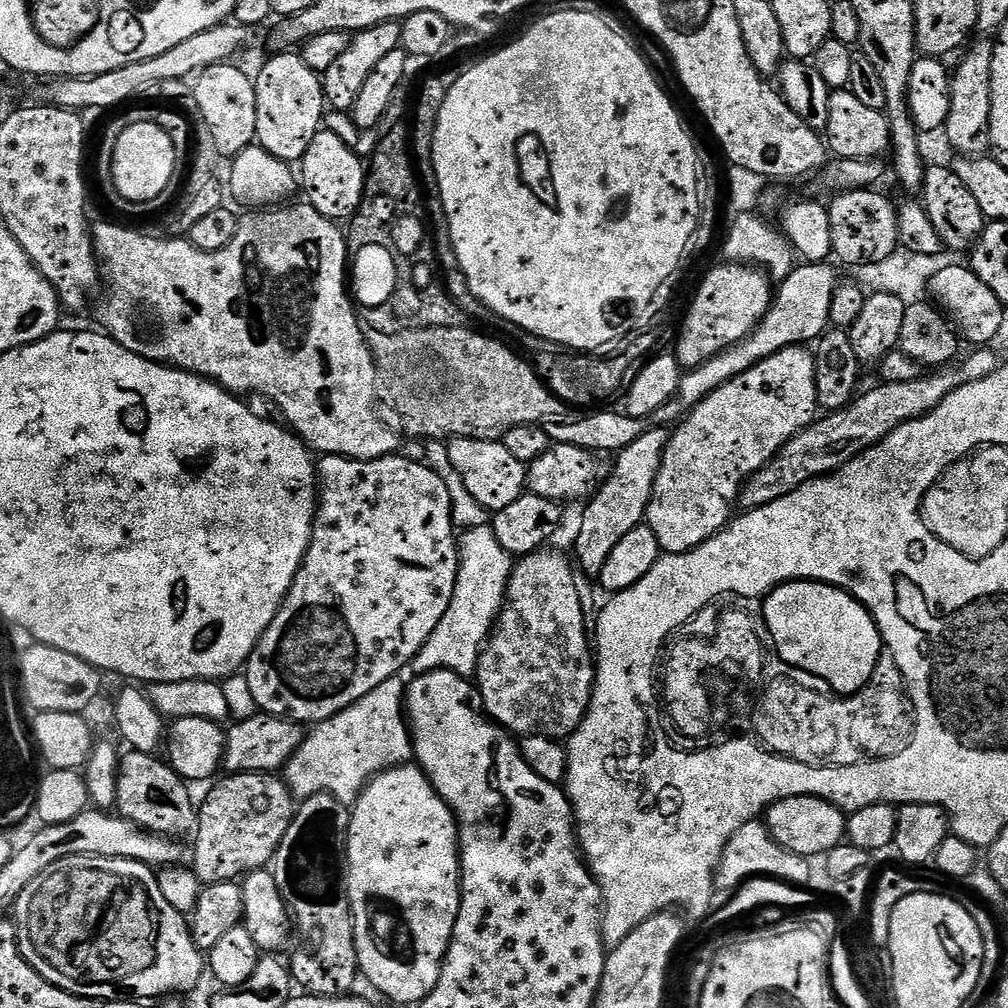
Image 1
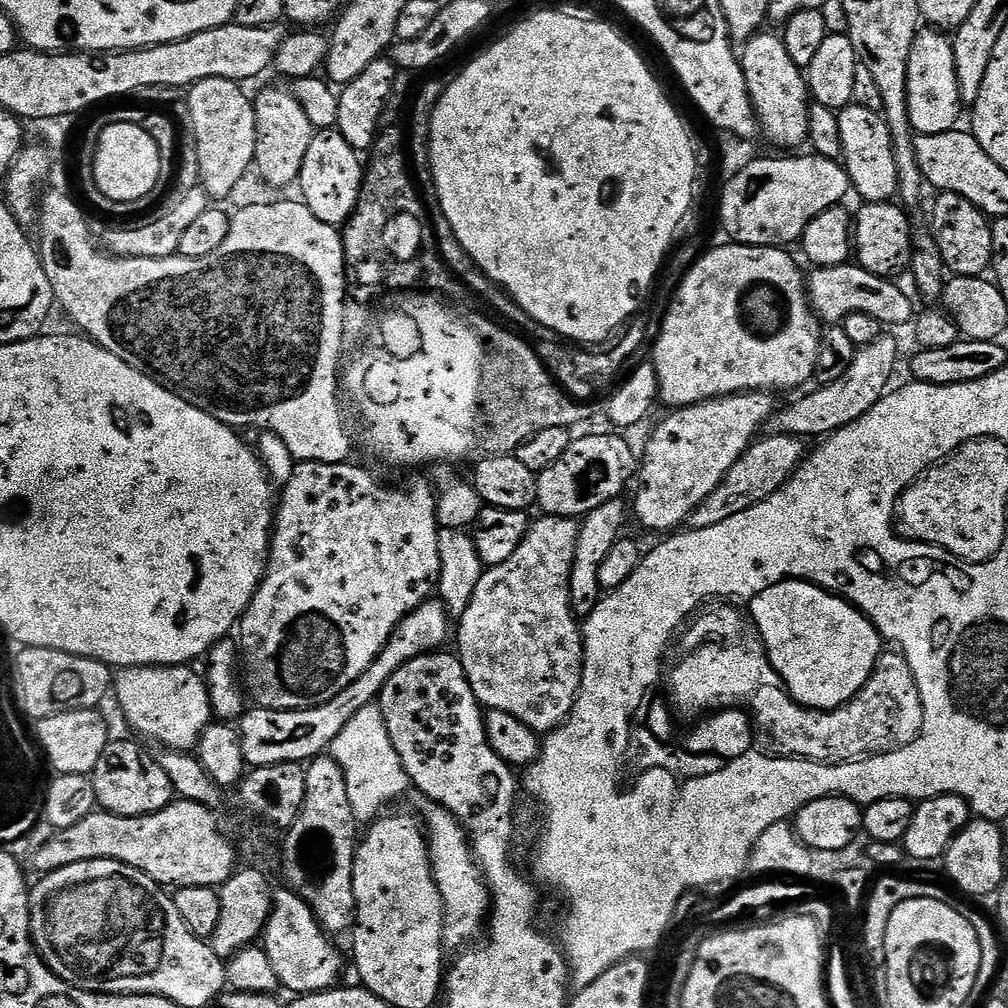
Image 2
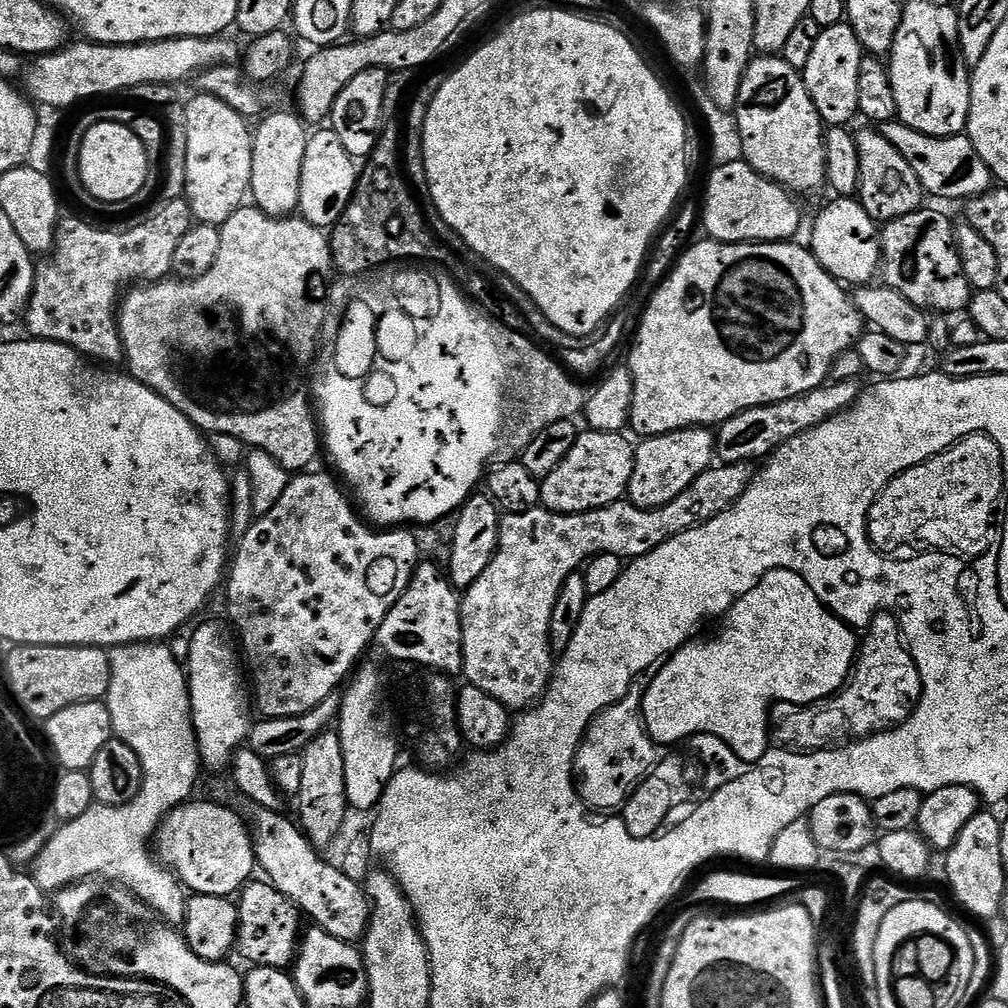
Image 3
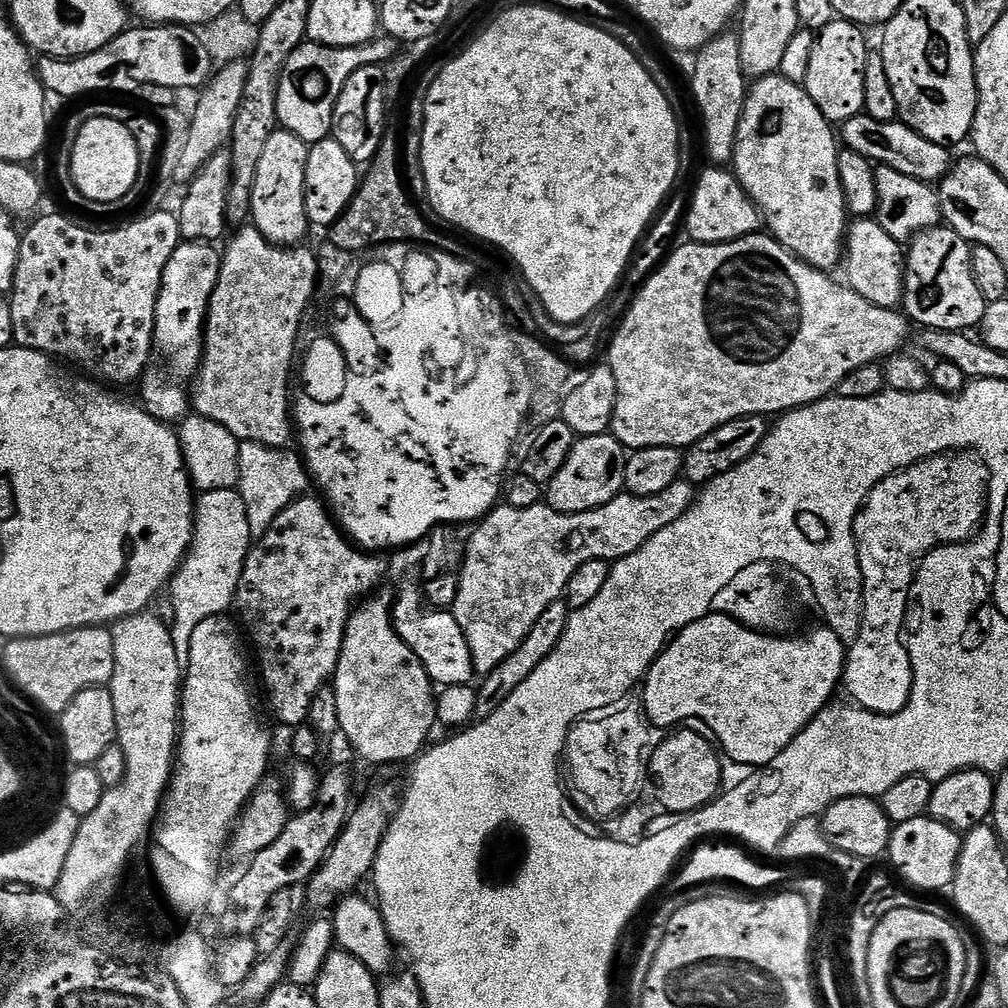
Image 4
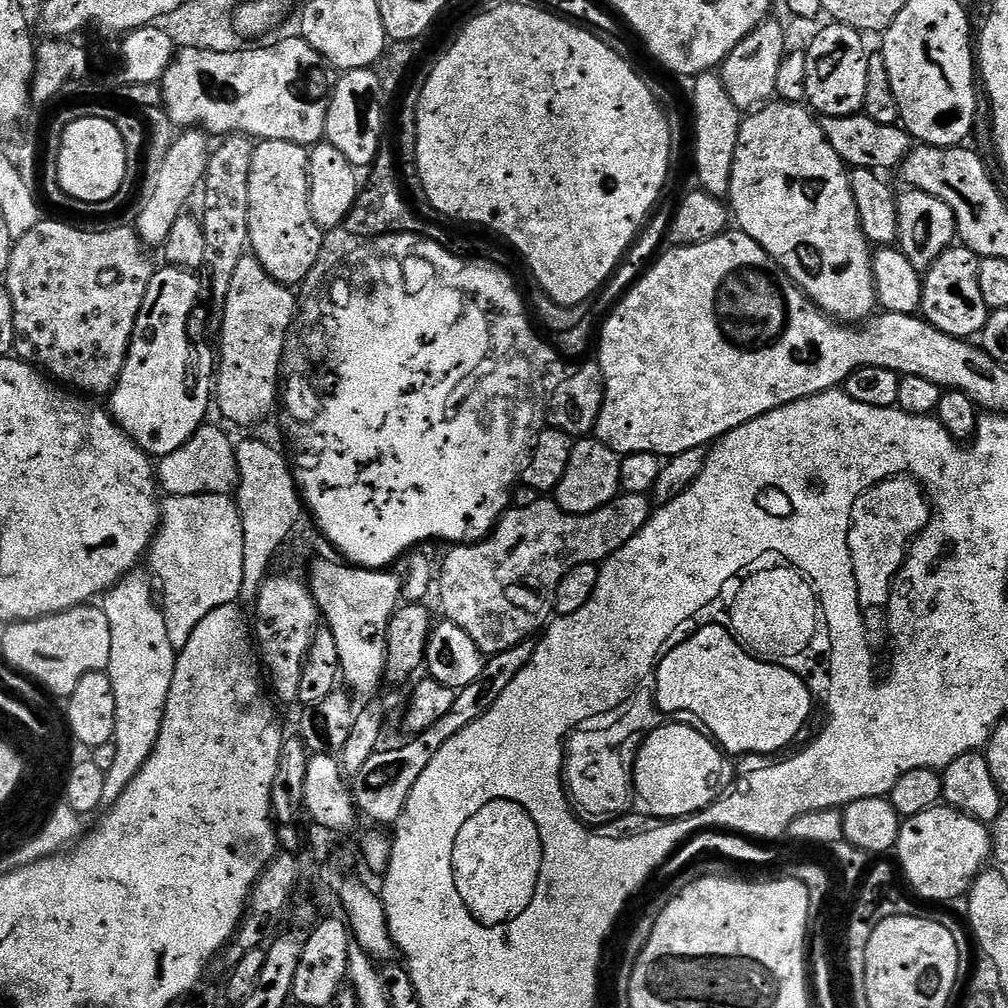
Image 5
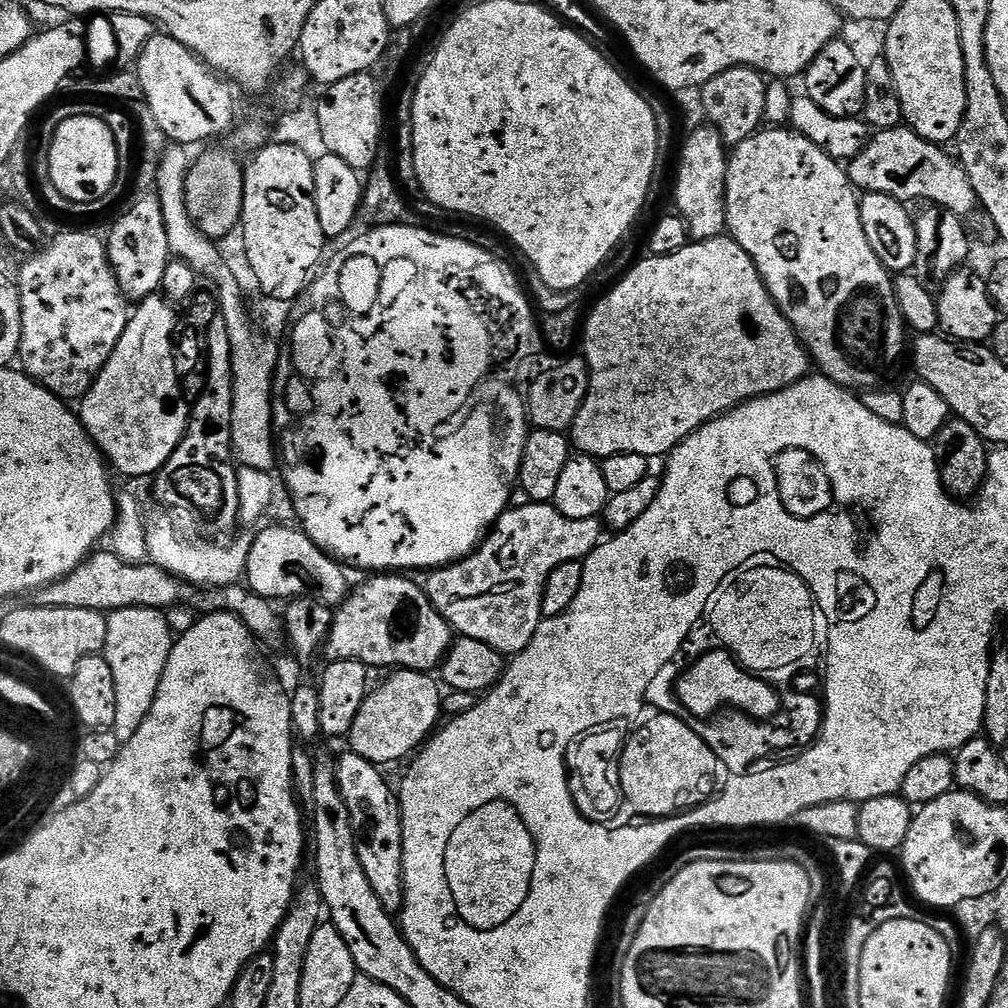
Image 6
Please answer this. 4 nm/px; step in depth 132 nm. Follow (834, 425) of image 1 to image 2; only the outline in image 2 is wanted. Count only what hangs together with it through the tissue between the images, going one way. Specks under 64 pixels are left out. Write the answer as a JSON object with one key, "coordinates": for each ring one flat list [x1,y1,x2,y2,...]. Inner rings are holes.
{"coordinates":[[768,434,757,439,730,466,726,478,688,517,686,524,689,529,705,528,706,526,718,526,718,522,726,522,726,518,734,518,734,514,742,514,742,510,750,510,750,506,758,506,770,494,778,491,788,479,796,473,806,455,805,441,799,436,782,436]]}

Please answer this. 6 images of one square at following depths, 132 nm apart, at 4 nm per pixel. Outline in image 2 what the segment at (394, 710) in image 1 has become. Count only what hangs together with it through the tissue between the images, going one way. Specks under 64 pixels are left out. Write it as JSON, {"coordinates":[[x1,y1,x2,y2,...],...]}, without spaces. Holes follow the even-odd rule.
{"coordinates":[[379,703,368,704,334,738,330,755,342,766,342,774,346,778,346,794,350,794,350,806,354,810,357,825,368,826,385,811,391,800,410,792,410,781,406,774,406,766,402,766,402,758,398,758,398,750,394,750,394,742,390,742,390,734,386,730,384,715]]}

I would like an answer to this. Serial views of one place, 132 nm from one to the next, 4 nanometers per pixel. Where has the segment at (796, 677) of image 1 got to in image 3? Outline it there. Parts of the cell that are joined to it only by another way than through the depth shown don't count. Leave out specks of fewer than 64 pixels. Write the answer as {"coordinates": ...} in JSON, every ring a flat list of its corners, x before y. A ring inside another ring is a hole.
{"coordinates":[[885,610,872,619,858,644,858,655,850,682,827,702,807,706,777,704,770,713,770,732,781,749,811,752,824,750,841,742,863,740,877,732,899,727,912,717,924,693,916,657,904,649,900,624,891,611]]}

